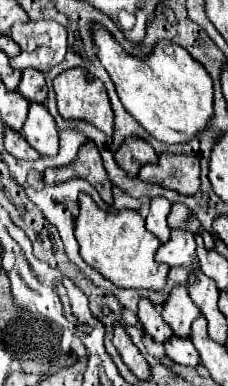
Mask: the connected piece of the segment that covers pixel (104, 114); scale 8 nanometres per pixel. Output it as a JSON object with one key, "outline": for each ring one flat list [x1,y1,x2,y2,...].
{"outline":[[84,68,64,70,54,78,58,110,64,118,92,122,104,134,112,134,114,114,104,84,90,78]]}

